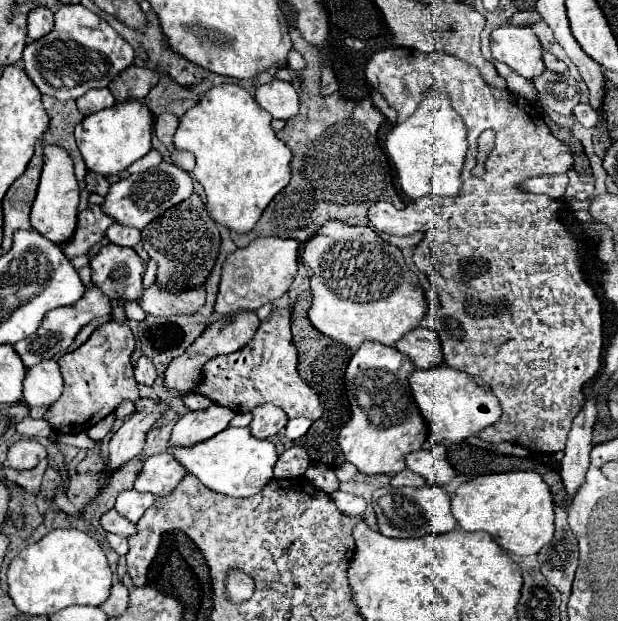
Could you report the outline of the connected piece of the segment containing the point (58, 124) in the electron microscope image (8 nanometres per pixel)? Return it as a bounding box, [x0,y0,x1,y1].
[42,96,86,188]

